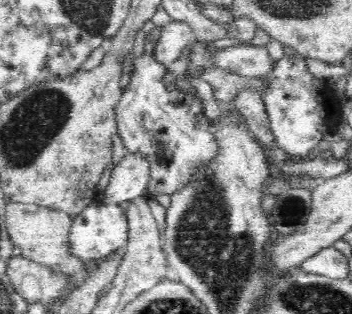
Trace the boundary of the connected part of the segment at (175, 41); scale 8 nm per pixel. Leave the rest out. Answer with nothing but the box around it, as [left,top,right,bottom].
[155,21,197,68]

